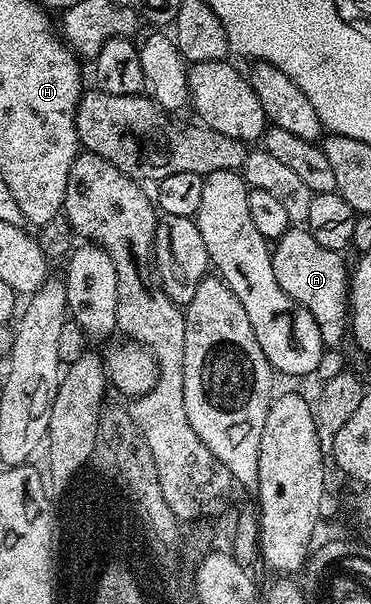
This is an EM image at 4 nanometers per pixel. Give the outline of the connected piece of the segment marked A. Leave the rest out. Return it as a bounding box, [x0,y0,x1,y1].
[271,227,351,346]

